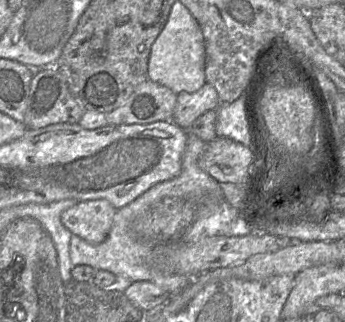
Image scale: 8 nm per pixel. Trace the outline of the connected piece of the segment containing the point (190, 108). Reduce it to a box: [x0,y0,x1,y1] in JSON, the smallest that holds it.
[171,83,220,130]

